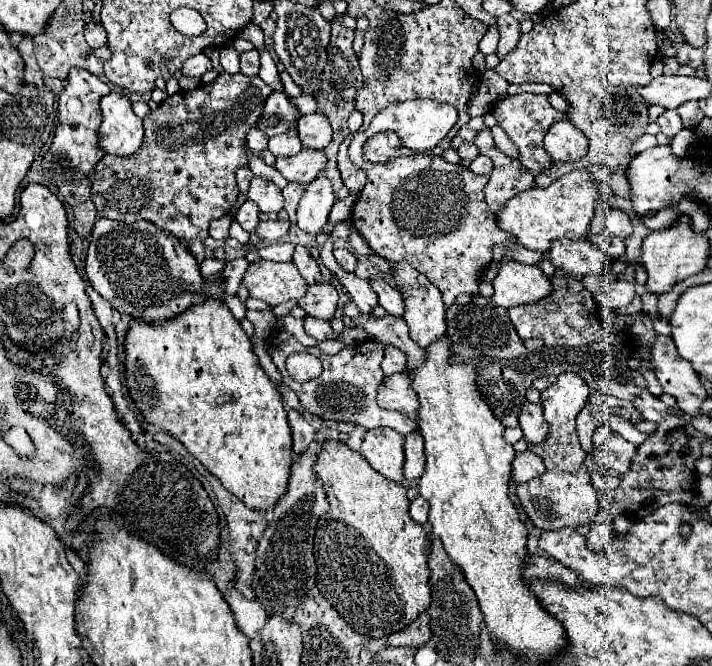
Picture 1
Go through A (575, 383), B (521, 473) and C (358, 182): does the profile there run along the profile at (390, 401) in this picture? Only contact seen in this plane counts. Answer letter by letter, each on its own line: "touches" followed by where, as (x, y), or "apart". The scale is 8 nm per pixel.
A: apart
B: apart
C: apart

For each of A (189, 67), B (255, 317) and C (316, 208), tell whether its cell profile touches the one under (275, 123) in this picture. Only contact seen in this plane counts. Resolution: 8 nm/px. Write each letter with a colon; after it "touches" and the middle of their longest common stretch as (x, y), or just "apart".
A: apart
B: apart
C: apart

